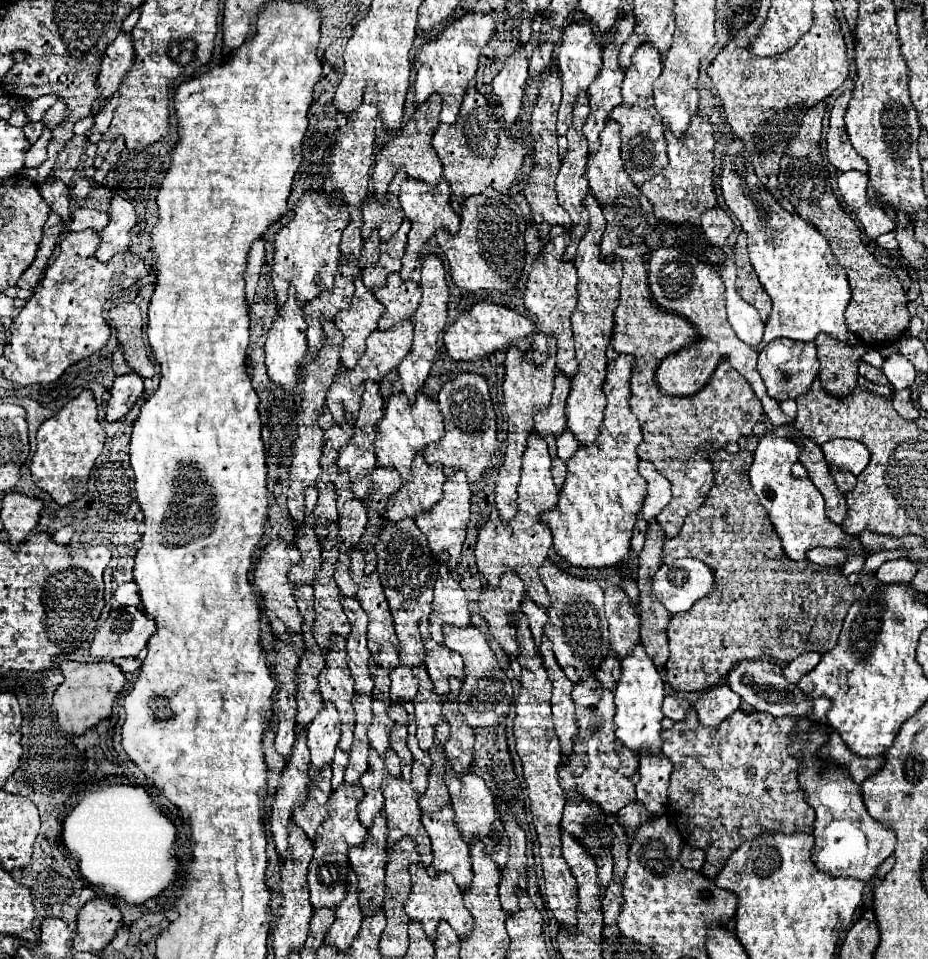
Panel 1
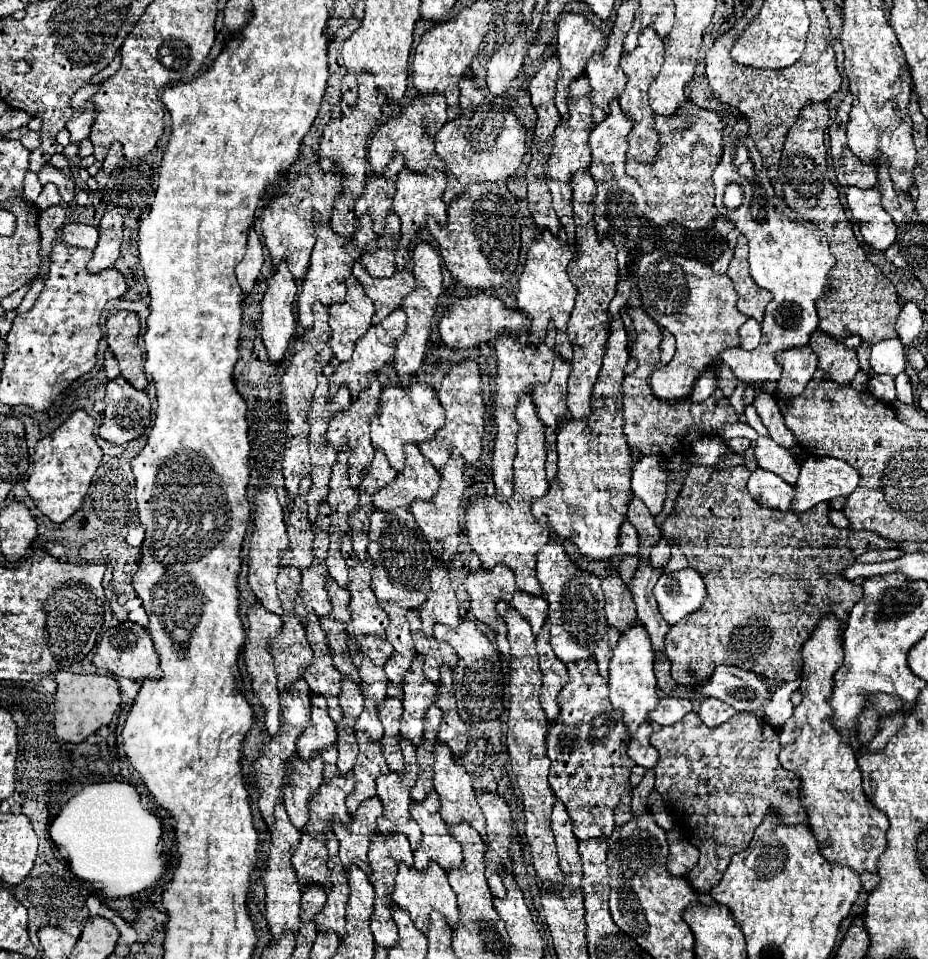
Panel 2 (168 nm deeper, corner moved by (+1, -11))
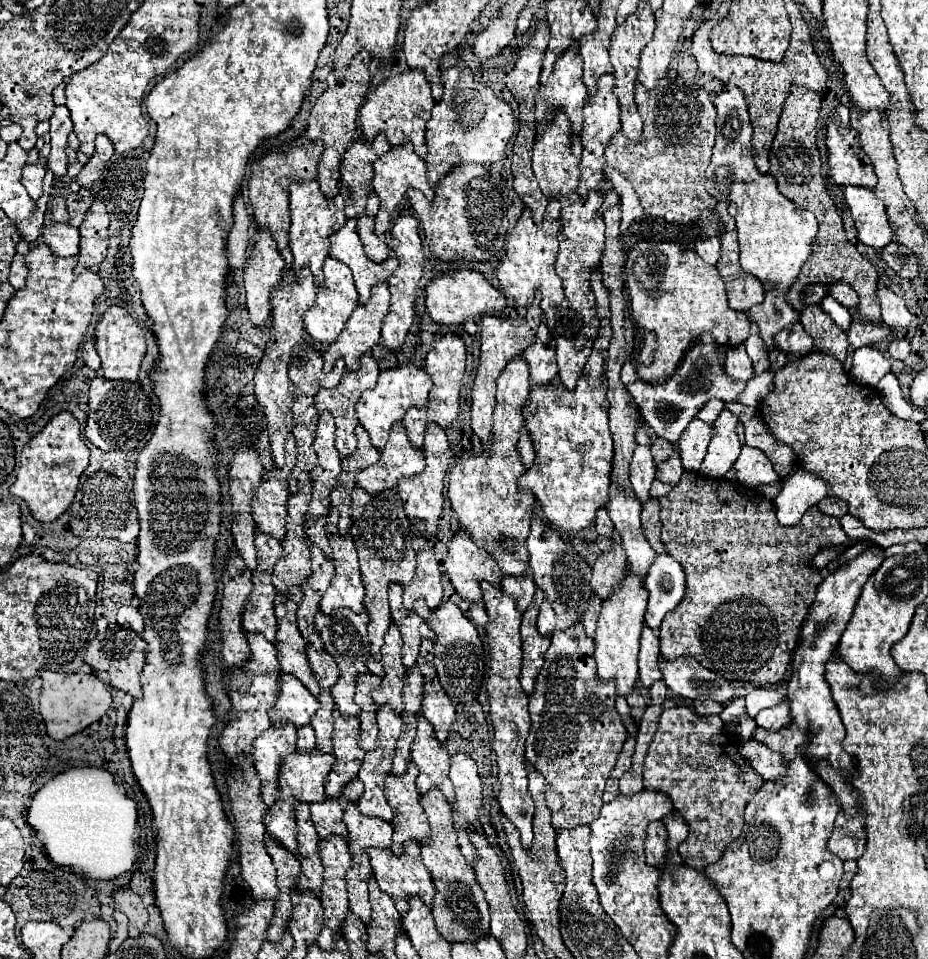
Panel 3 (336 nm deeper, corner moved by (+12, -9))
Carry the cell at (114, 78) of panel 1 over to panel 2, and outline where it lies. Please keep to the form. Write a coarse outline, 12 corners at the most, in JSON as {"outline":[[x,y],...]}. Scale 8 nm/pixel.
{"outline":[[101,84],[73,96],[73,118],[65,126],[71,142],[89,138],[97,110],[91,98]]}

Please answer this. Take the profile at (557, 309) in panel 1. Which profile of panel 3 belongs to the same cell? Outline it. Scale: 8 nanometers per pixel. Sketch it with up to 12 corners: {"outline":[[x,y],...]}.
{"outline":[[526,208],[510,230],[496,276],[526,314],[534,292],[552,330],[562,280],[556,218]]}

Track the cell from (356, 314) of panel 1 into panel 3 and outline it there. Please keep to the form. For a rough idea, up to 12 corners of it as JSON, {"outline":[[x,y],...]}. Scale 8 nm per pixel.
{"outline":[[324,262],[326,280],[304,314],[318,342],[340,336],[358,292],[350,268]]}

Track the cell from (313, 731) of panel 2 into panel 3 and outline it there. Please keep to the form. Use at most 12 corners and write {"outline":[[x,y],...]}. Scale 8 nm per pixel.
{"outline":[[280,674],[274,724],[310,724],[318,700],[294,676]]}

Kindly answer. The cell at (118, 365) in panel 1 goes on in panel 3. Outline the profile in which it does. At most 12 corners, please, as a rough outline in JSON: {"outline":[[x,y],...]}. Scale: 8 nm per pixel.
{"outline":[[94,338],[82,344],[82,358],[88,368],[100,372],[100,356]]}

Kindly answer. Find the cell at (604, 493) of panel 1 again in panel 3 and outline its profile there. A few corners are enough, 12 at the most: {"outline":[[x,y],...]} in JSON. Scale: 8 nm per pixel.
{"outline":[[592,272],[600,332],[572,390],[532,384],[536,460],[518,478],[556,528],[608,502],[610,290]]}

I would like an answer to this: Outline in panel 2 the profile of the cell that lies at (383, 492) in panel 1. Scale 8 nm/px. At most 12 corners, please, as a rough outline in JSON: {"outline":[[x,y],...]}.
{"outline":[[385,454],[375,458],[359,486],[361,510],[373,512],[371,496],[393,482],[397,472]]}

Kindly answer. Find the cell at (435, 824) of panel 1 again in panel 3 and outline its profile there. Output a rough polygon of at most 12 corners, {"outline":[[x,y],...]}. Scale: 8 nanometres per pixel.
{"outline":[[410,760],[402,776],[388,774],[384,796],[394,812],[392,850],[430,830]]}

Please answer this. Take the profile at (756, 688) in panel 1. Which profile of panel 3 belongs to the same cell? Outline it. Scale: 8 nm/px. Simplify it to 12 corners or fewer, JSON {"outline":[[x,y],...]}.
{"outline":[[692,656],[658,658],[662,680],[690,700],[734,698],[734,686]]}

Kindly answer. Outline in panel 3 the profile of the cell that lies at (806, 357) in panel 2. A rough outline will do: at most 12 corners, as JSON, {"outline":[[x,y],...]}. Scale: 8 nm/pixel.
{"outline":[[800,322],[774,336],[780,350],[796,360],[812,352],[812,336]]}

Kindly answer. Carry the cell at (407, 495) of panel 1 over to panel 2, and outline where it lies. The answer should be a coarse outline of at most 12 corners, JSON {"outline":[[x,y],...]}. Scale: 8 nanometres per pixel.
{"outline":[[415,444],[405,446],[405,468],[373,496],[375,508],[409,510],[431,502],[439,472]]}

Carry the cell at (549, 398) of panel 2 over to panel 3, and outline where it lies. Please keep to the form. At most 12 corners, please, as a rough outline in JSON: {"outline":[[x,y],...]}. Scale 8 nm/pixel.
{"outline":[[546,322],[524,350],[532,382],[548,384],[558,376]]}

